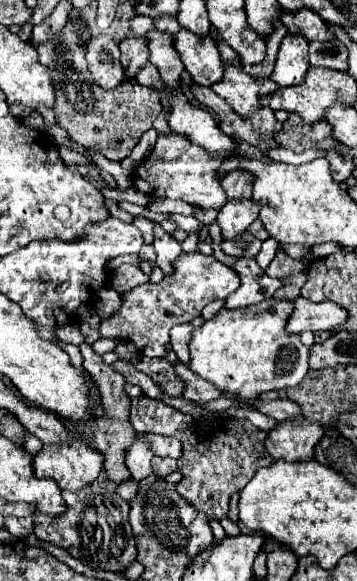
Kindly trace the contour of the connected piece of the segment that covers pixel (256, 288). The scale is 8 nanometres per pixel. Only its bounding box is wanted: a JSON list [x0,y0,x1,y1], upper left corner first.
[225,259,281,309]

